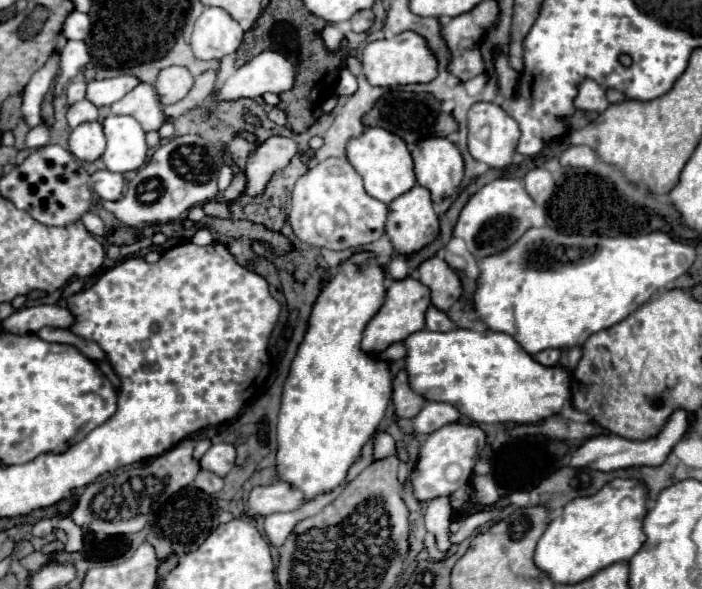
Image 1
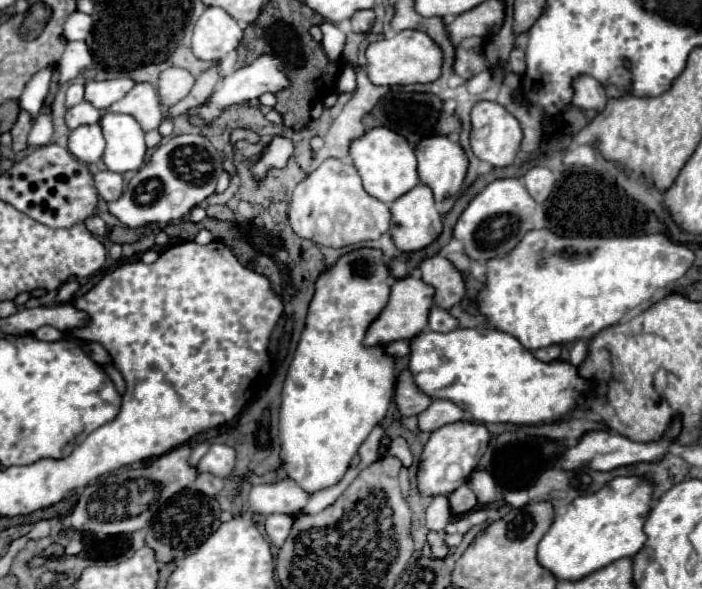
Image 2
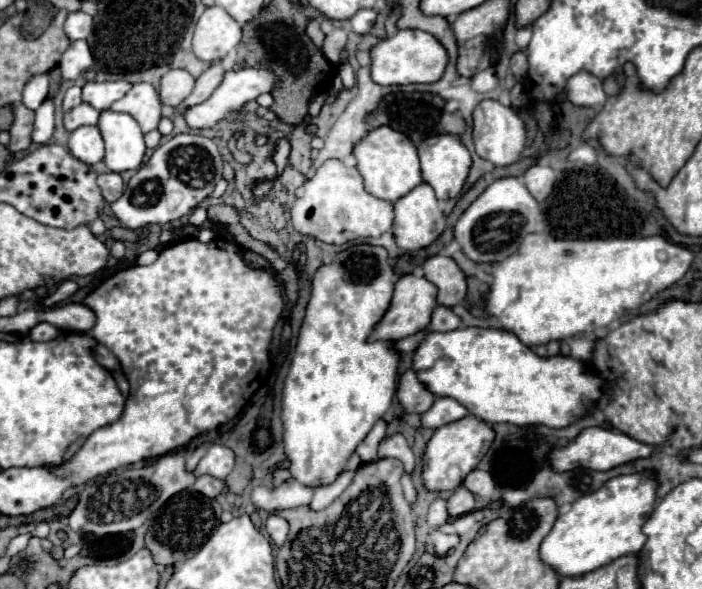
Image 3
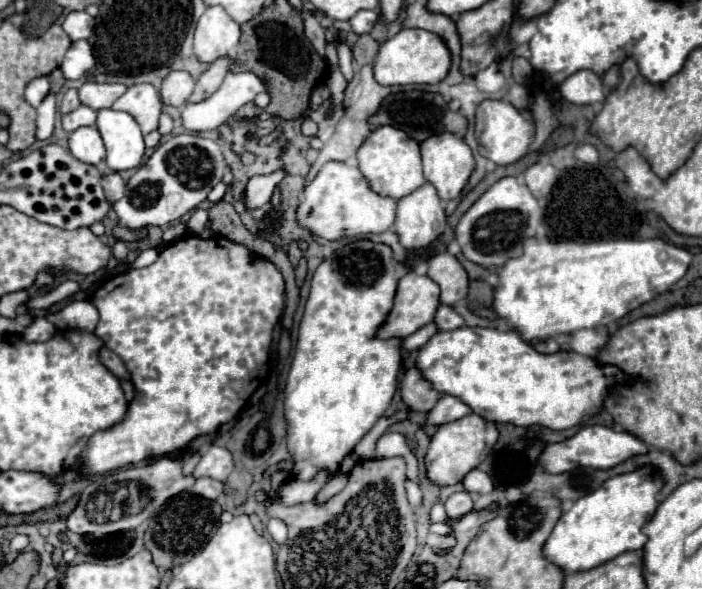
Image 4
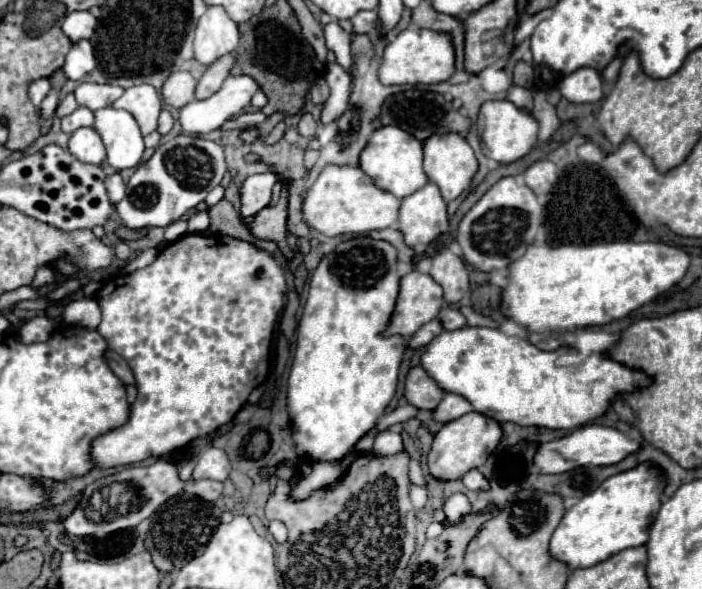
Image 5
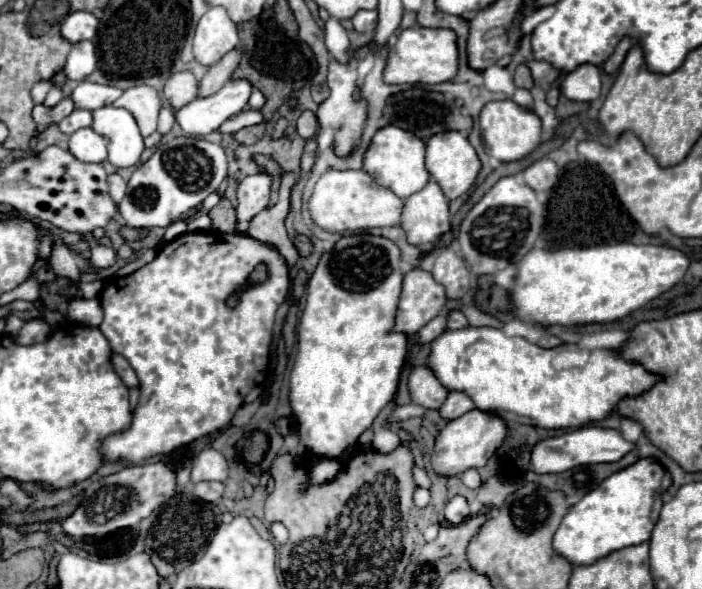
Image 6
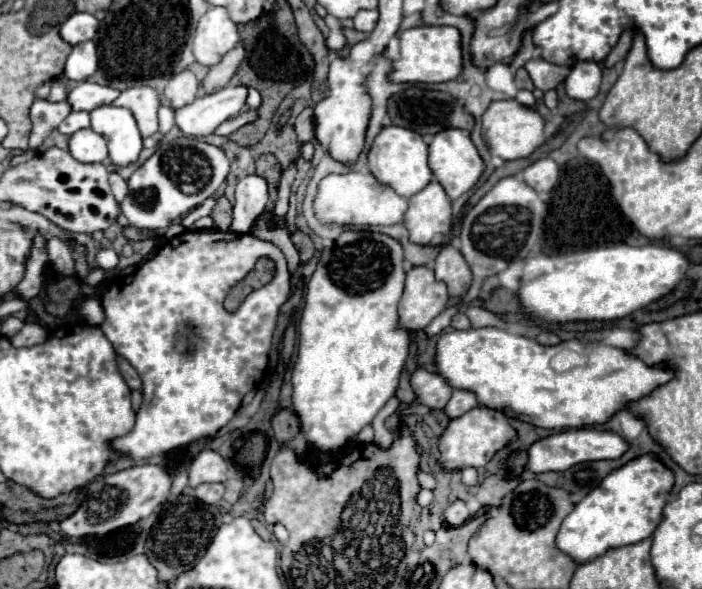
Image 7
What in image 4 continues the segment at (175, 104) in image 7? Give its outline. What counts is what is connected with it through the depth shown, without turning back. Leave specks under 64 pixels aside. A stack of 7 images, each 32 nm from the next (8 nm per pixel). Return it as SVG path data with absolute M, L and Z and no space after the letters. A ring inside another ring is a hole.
M184 70L170 72L162 80L162 88L160 88L162 102L170 104L170 106L184 106L192 94L194 84L196 84L196 80L188 72L184 72Z

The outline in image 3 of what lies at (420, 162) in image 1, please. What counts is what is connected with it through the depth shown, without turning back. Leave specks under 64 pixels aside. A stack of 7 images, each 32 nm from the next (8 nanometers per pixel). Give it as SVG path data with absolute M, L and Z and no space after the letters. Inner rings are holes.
M450 134L430 136L418 146L422 180L430 184L438 200L458 198L470 170L470 152Z

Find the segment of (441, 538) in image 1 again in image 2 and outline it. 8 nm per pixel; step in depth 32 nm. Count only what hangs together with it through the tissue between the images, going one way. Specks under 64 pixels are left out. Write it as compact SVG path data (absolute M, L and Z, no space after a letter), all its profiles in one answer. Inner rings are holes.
M434 498L426 510L426 528L434 530L438 534L444 534L446 524L450 522L450 506L446 498Z

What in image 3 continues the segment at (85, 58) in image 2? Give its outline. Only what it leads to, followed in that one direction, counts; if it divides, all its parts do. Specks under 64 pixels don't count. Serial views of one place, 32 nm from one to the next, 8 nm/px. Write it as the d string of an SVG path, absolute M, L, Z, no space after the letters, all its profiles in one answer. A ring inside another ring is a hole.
M78 40L78 42L70 42L70 46L64 52L58 68L62 72L62 80L76 80L92 64L94 64L94 60L92 60L88 44L84 40Z

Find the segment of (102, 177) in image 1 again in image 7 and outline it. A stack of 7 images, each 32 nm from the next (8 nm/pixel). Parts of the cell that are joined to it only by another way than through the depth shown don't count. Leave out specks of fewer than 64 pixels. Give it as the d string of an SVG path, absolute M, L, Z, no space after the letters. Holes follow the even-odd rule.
M116 172L110 174L110 188L112 188L112 194L118 202L124 200L124 196L128 194L128 186L126 186L126 180L122 176L118 176Z

